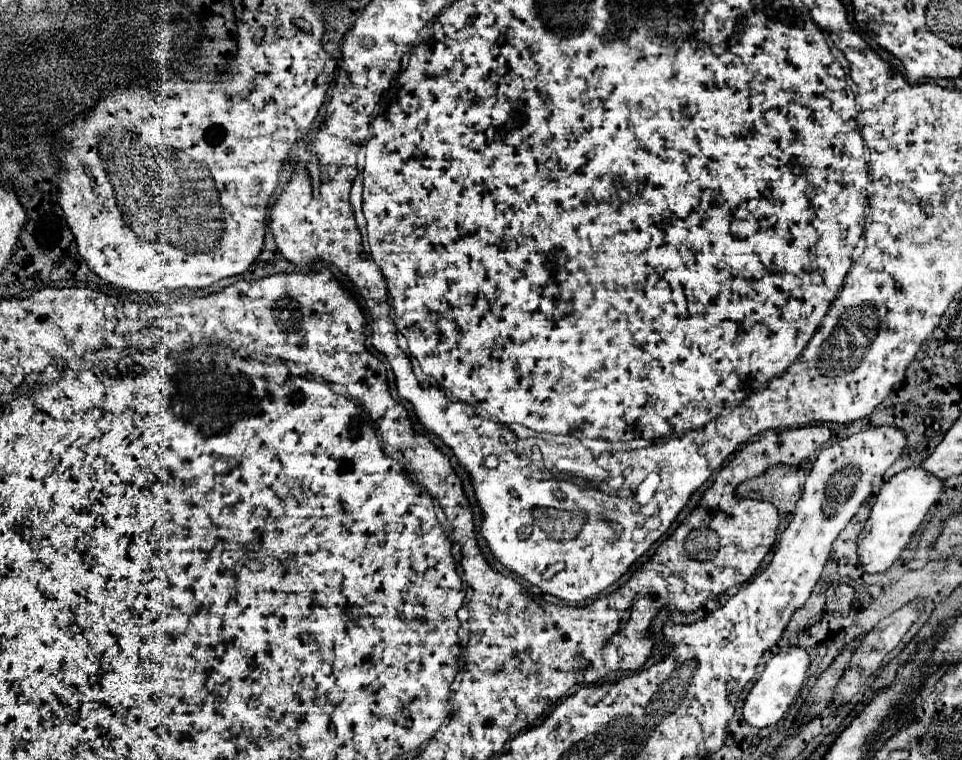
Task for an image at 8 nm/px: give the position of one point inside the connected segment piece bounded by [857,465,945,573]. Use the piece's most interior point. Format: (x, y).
(904, 501)

